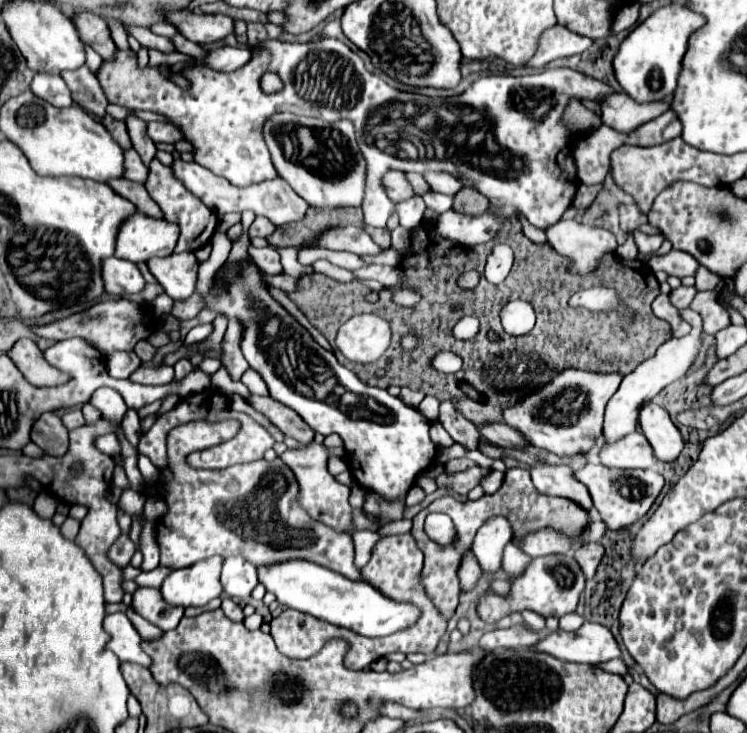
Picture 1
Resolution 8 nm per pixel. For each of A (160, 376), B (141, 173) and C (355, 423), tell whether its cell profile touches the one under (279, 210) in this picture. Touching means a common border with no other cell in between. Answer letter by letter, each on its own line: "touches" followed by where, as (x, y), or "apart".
A: apart
B: apart
C: touches (250, 211)

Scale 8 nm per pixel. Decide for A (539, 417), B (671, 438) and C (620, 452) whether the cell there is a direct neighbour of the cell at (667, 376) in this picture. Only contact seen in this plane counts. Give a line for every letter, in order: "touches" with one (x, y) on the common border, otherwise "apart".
A: touches (607, 403)
B: touches (639, 413)
C: touches (623, 437)

